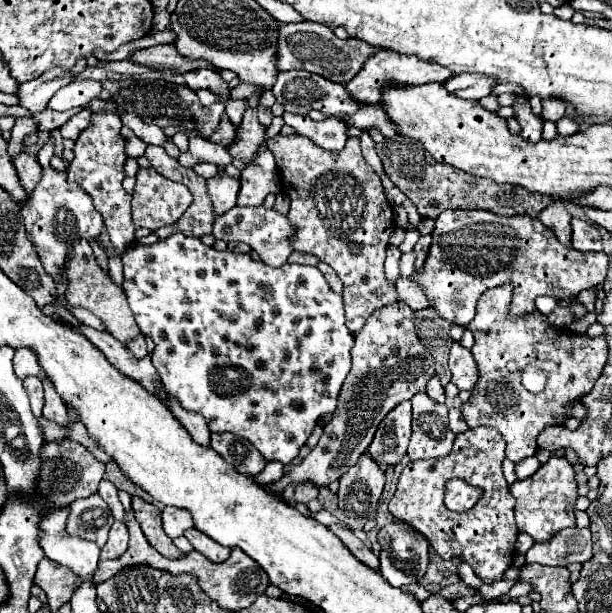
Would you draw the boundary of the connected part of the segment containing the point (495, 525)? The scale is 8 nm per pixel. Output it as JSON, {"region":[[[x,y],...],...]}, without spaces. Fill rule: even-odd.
{"region":[[[469,428],[467,432],[463,432],[455,438],[455,446],[453,446],[449,456],[409,462],[403,468],[399,484],[397,484],[397,492],[393,494],[393,498],[389,502],[389,512],[391,512],[393,518],[399,518],[399,520],[415,526],[415,530],[421,532],[431,542],[433,550],[441,558],[461,558],[463,562],[471,564],[473,572],[485,584],[503,580],[505,570],[513,562],[515,542],[517,542],[517,534],[519,534],[517,522],[515,522],[515,510],[513,510],[515,508],[515,498],[509,494],[509,486],[507,486],[507,482],[503,478],[503,472],[501,472],[503,460],[505,460],[505,442],[503,442],[503,436],[495,428]],[[451,478],[463,478],[465,482],[483,488],[483,496],[481,496],[479,504],[475,504],[469,512],[457,514],[457,512],[451,512],[443,504],[445,482],[451,480]]]}

